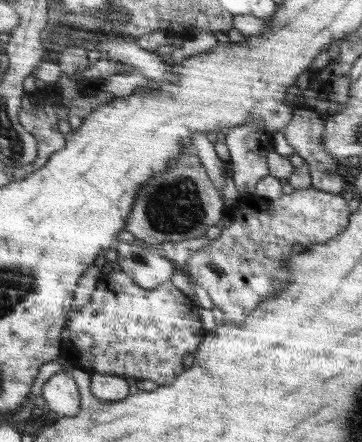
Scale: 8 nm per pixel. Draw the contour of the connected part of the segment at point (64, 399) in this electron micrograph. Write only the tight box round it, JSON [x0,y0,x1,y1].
[42,370,81,416]

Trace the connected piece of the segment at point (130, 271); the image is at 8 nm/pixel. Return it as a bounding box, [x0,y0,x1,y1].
[116,241,176,290]

